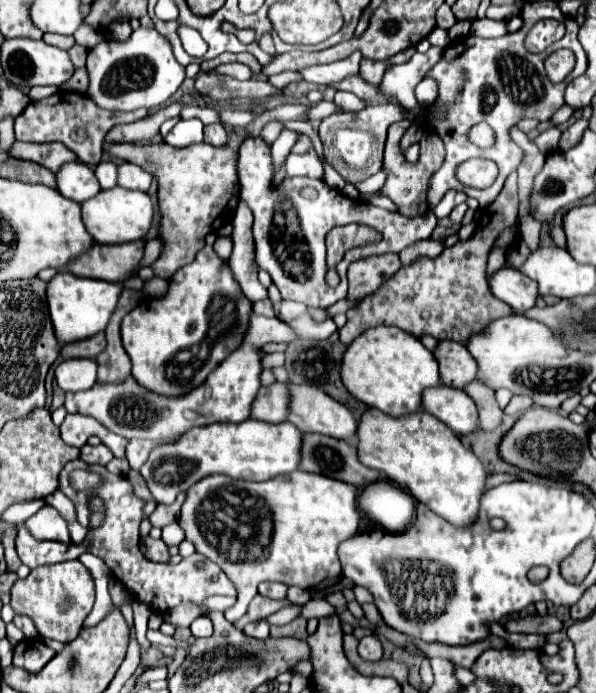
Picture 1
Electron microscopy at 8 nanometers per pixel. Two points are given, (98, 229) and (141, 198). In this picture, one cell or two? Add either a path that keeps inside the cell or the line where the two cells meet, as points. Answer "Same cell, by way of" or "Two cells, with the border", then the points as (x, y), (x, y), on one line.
Same cell, by way of (119, 211)

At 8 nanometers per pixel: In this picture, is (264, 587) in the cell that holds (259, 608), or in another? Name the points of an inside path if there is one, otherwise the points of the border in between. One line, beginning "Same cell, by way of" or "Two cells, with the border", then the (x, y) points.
Two cells, with the border (258, 593), (270, 599), (286, 599)

